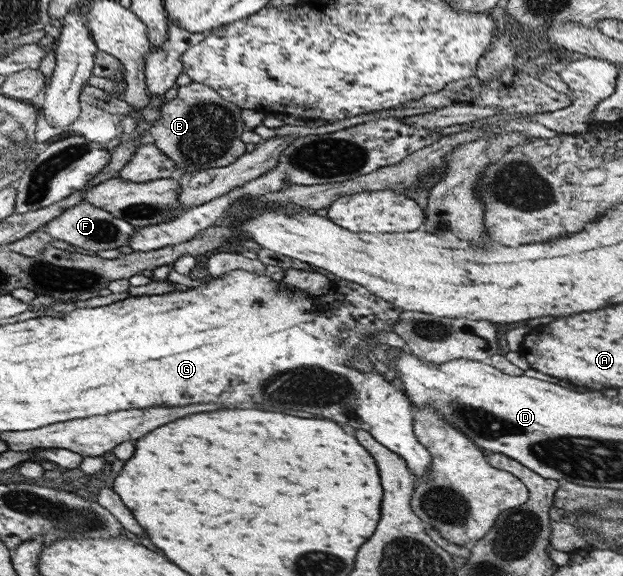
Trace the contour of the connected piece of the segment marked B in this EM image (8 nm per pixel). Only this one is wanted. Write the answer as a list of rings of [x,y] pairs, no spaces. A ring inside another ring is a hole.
[[[190,81],[179,86],[162,103],[159,119],[150,123],[148,140],[172,160],[178,176],[232,164],[248,151],[239,139],[242,132],[244,123],[240,118],[240,108],[220,98],[212,88]]]

